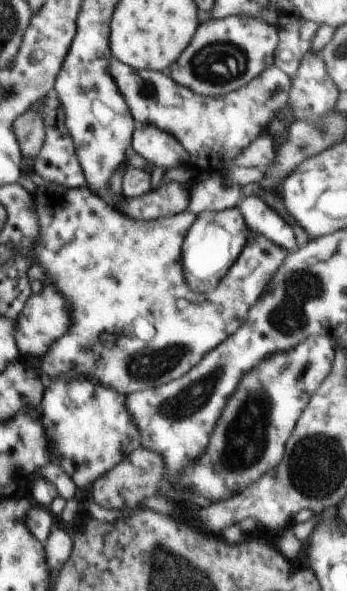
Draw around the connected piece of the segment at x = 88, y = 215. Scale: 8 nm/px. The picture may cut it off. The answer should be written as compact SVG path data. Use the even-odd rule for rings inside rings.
M59 183L38 187L34 198L41 234L35 246L35 262L41 264L45 278L65 298L71 318L67 334L38 358L37 376L43 388L55 384L55 380L93 376L107 388L127 396L177 380L243 326L249 309L267 290L288 255L287 250L265 236L249 233L235 264L211 294L193 292L183 274L183 242L197 214L185 211L149 222L131 220L89 188L69 190Z

